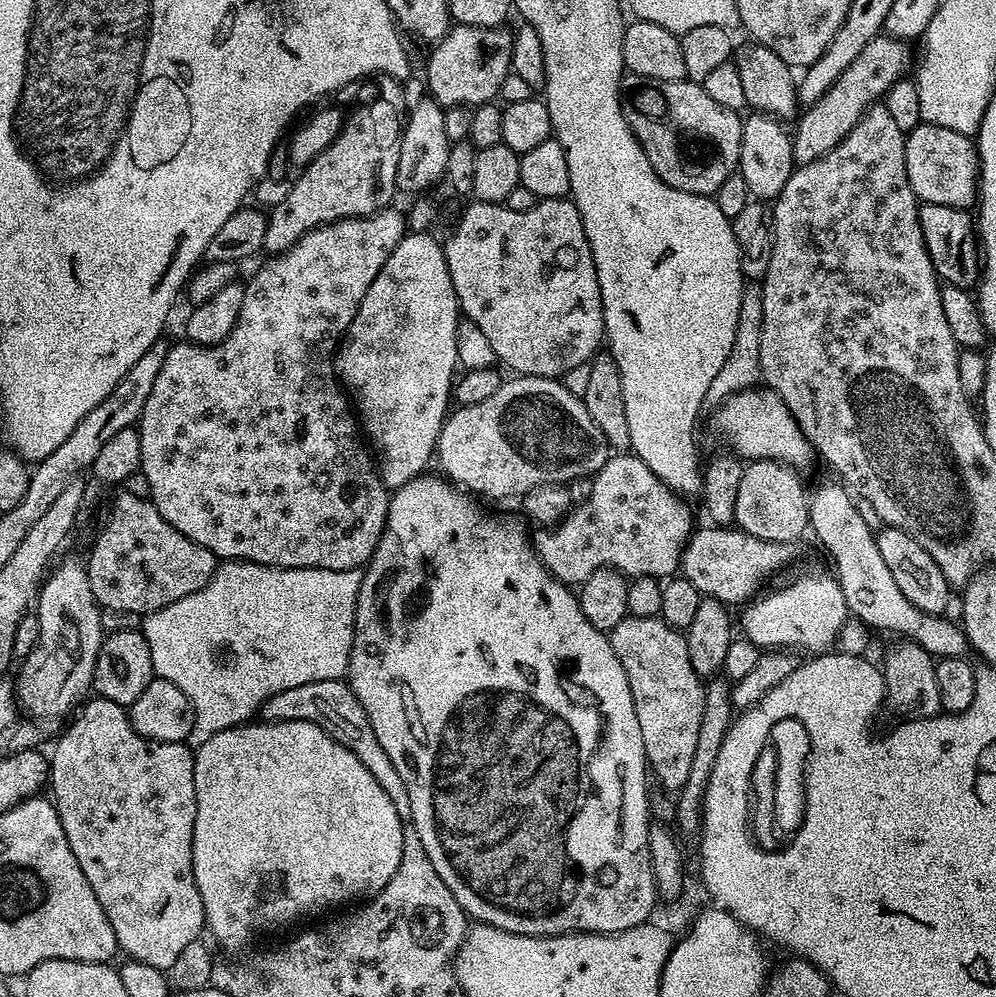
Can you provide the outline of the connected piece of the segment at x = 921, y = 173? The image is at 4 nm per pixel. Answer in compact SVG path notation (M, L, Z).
M921 122L905 137L904 161L908 185L921 203L961 210L975 205L978 198L979 156L969 137L946 127Z

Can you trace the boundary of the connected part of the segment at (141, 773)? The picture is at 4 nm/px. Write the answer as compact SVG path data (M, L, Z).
M89 699L79 709L79 712L80 717L69 726L68 733L57 742L56 749L53 750L52 756L50 755L51 799L56 805L56 813L60 815L62 830L66 834L66 842L70 846L74 858L78 860L78 866L82 870L86 882L94 890L94 894L114 930L119 951L125 952L128 955L125 957L131 958L137 964L167 970L170 966L174 966L178 954L182 954L184 947L190 946L190 942L201 939L206 928L202 898L198 894L198 886L192 873L192 835L196 825L196 791L194 790L194 762L196 758L193 749L187 743L157 744L145 740L132 729L129 713L121 705L109 700Z

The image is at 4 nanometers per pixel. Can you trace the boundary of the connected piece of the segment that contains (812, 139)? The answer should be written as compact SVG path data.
M879 34L866 46L854 62L843 70L840 77L830 86L819 101L805 107L800 121L796 124L796 133L791 133L792 158L797 165L809 164L822 158L834 146L838 146L854 130L854 126L864 113L892 89L892 83L901 79L904 60L892 56L898 47L897 41L887 34Z

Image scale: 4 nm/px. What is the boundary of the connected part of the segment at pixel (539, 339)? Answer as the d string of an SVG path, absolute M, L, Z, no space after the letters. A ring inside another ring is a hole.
M556 198L551 202L540 202L527 210L511 211L499 204L485 204L472 202L472 205L460 216L456 229L452 232L448 244L443 245L444 261L448 263L450 278L454 286L456 302L461 313L469 316L471 327L482 330L486 334L486 342L494 350L497 361L508 368L513 368L513 373L525 376L546 376L549 378L563 377L565 372L574 370L574 366L589 363L597 355L602 341L605 339L604 308L600 305L600 287L596 281L596 267L592 261L592 251L584 233L584 223L580 220L580 211L568 198Z

